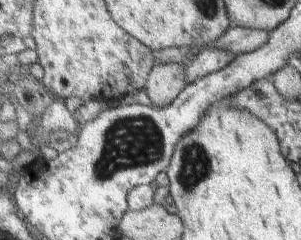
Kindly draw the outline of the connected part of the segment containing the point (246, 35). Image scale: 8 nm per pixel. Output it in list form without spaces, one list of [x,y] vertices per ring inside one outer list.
[[[231,27],[211,47],[225,48],[235,55],[255,52],[270,40],[270,31],[262,29]]]

